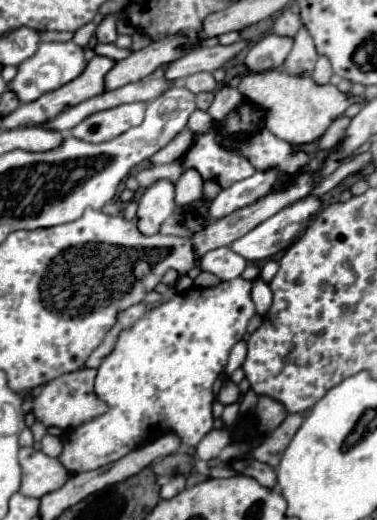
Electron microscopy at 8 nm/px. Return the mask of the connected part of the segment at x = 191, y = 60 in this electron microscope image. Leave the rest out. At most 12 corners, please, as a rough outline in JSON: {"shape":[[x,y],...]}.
{"shape":[[246,41],[194,49],[164,69],[166,81],[220,69]]}

